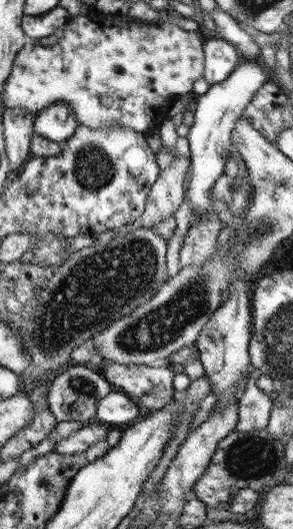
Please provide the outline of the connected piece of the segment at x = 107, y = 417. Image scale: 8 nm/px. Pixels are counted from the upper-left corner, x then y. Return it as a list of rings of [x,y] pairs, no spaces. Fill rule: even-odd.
[[[110,391],[98,401],[94,421],[120,424],[132,421],[138,415],[138,405],[122,391]]]

